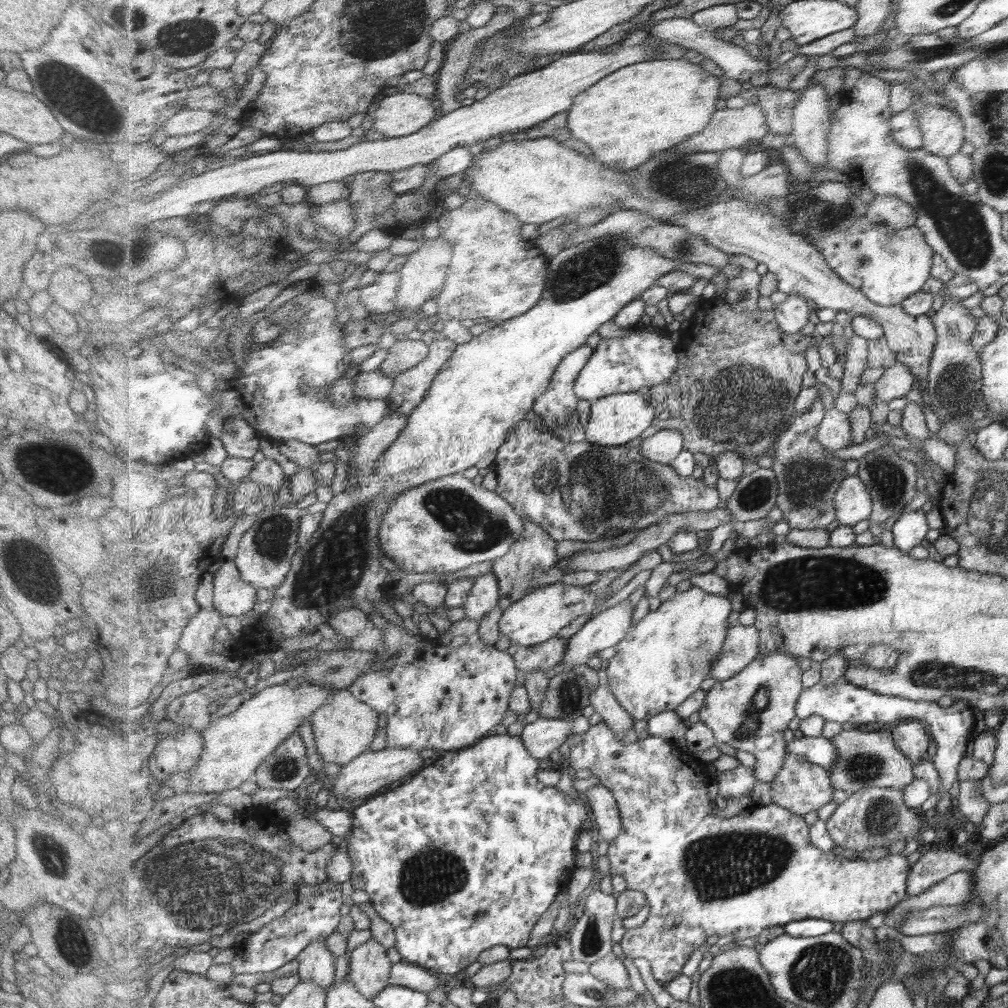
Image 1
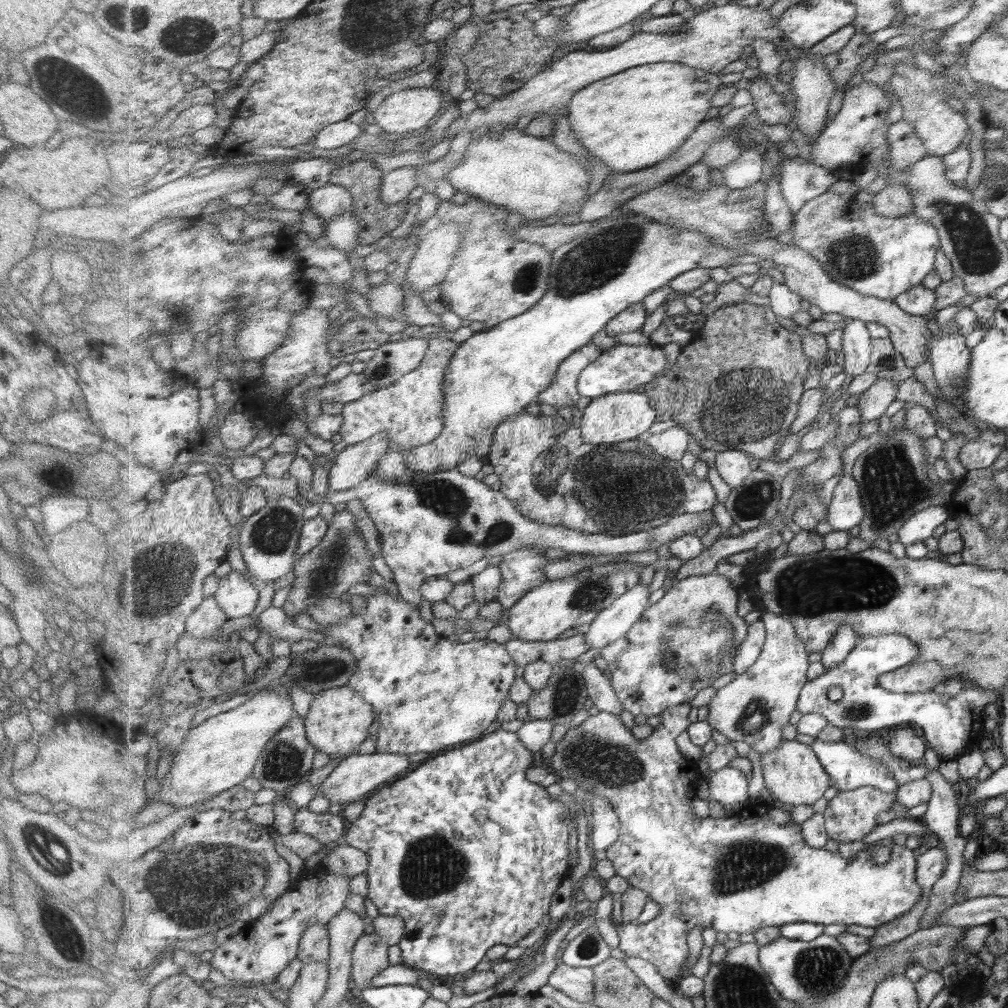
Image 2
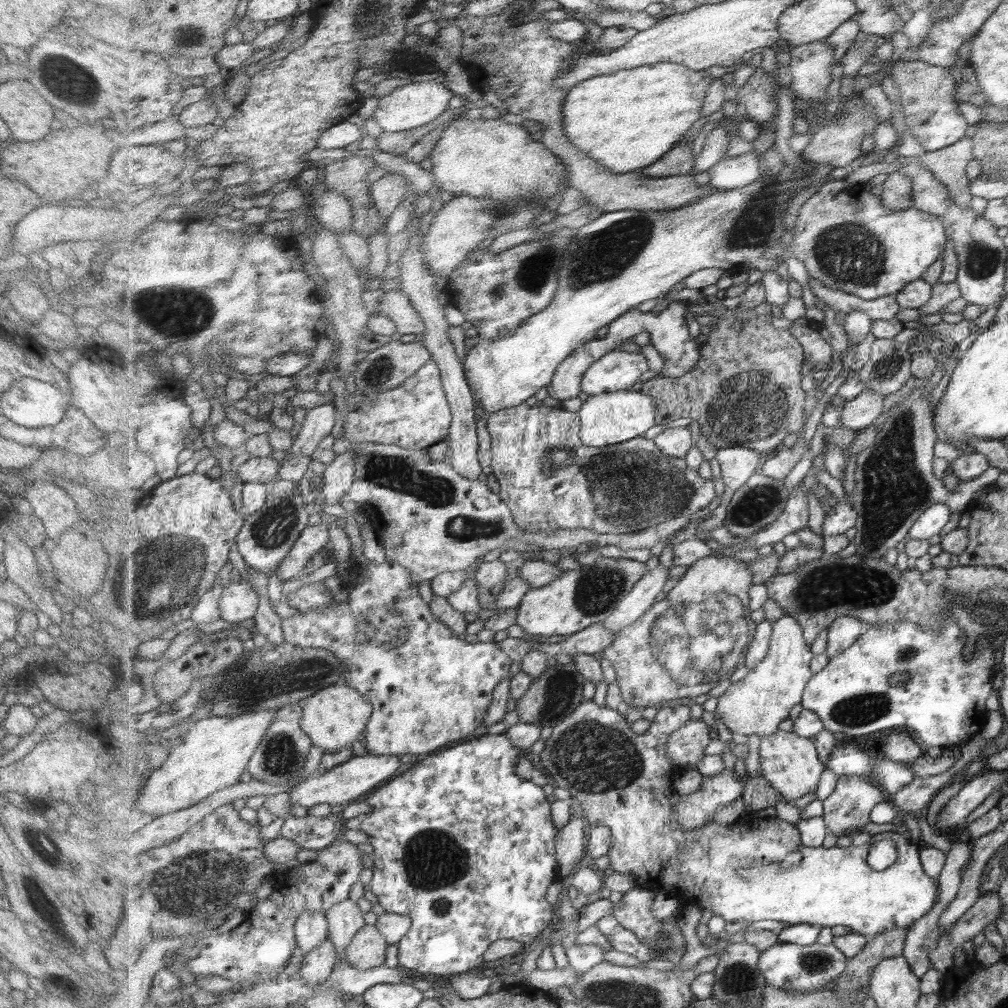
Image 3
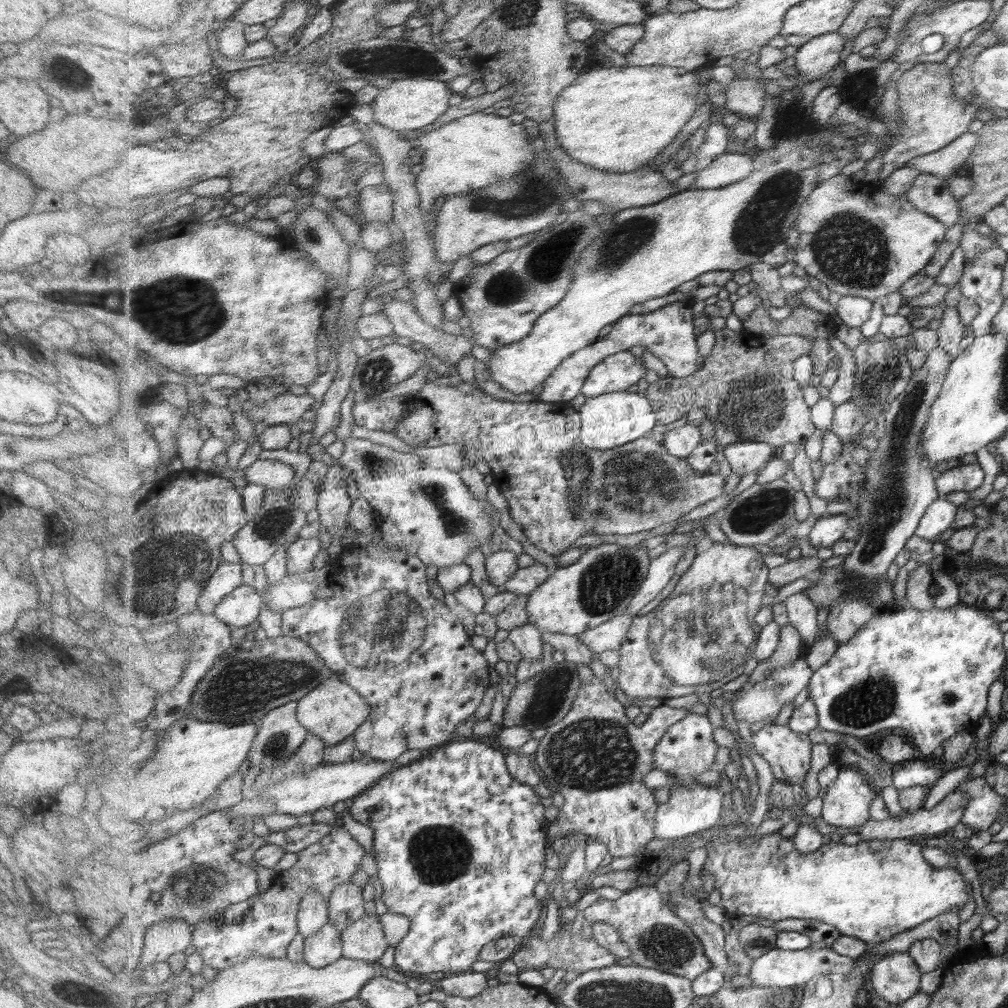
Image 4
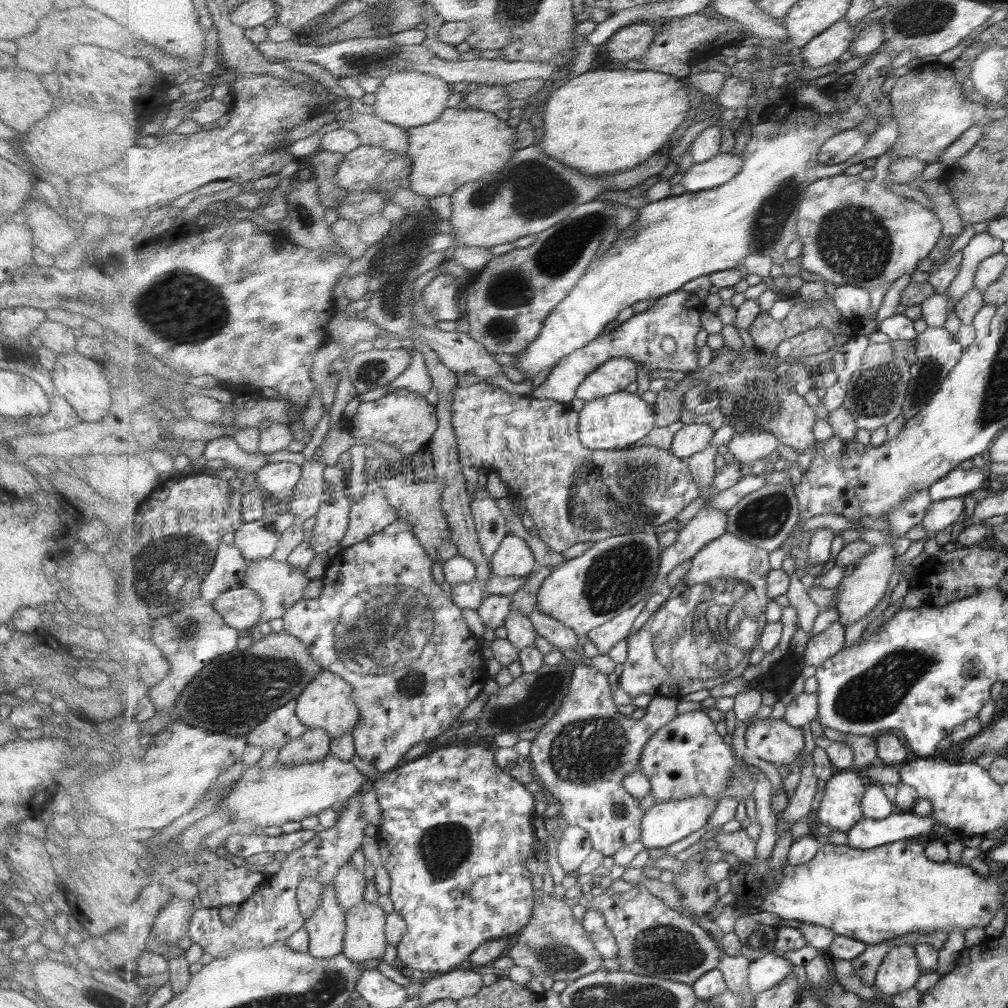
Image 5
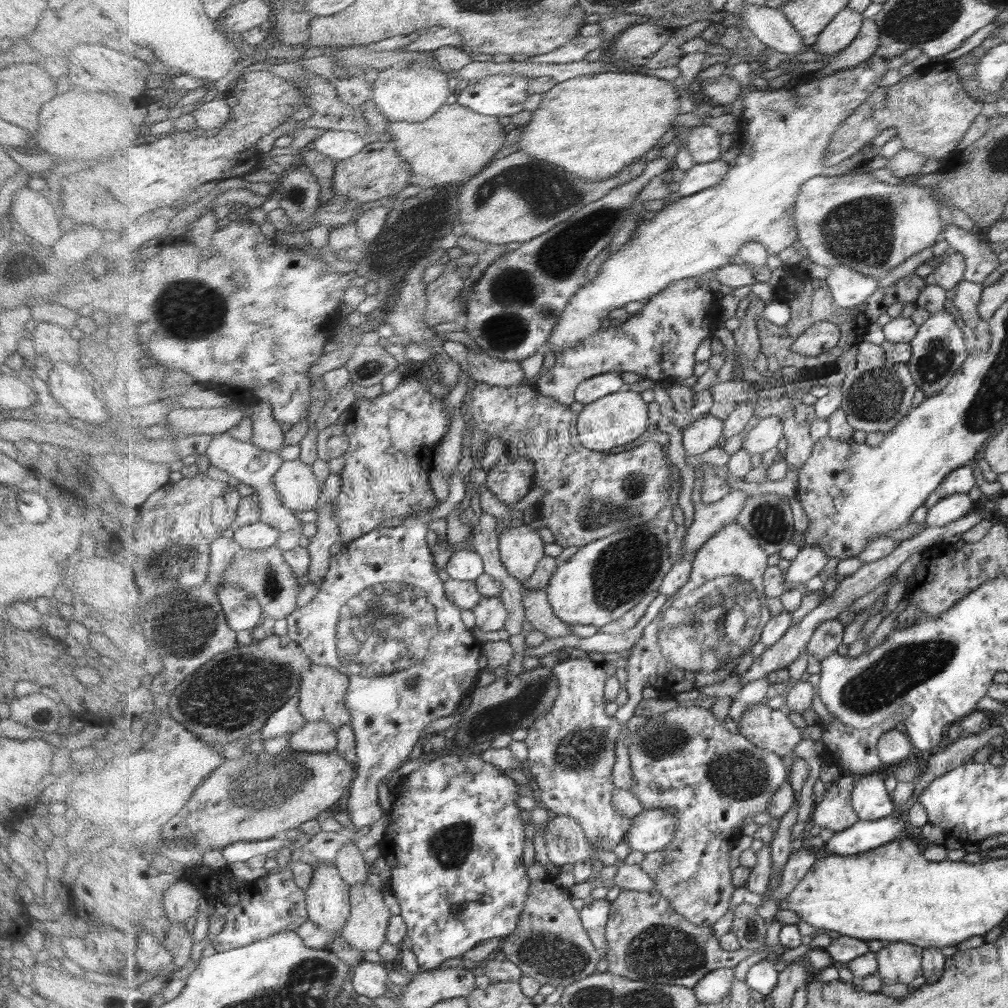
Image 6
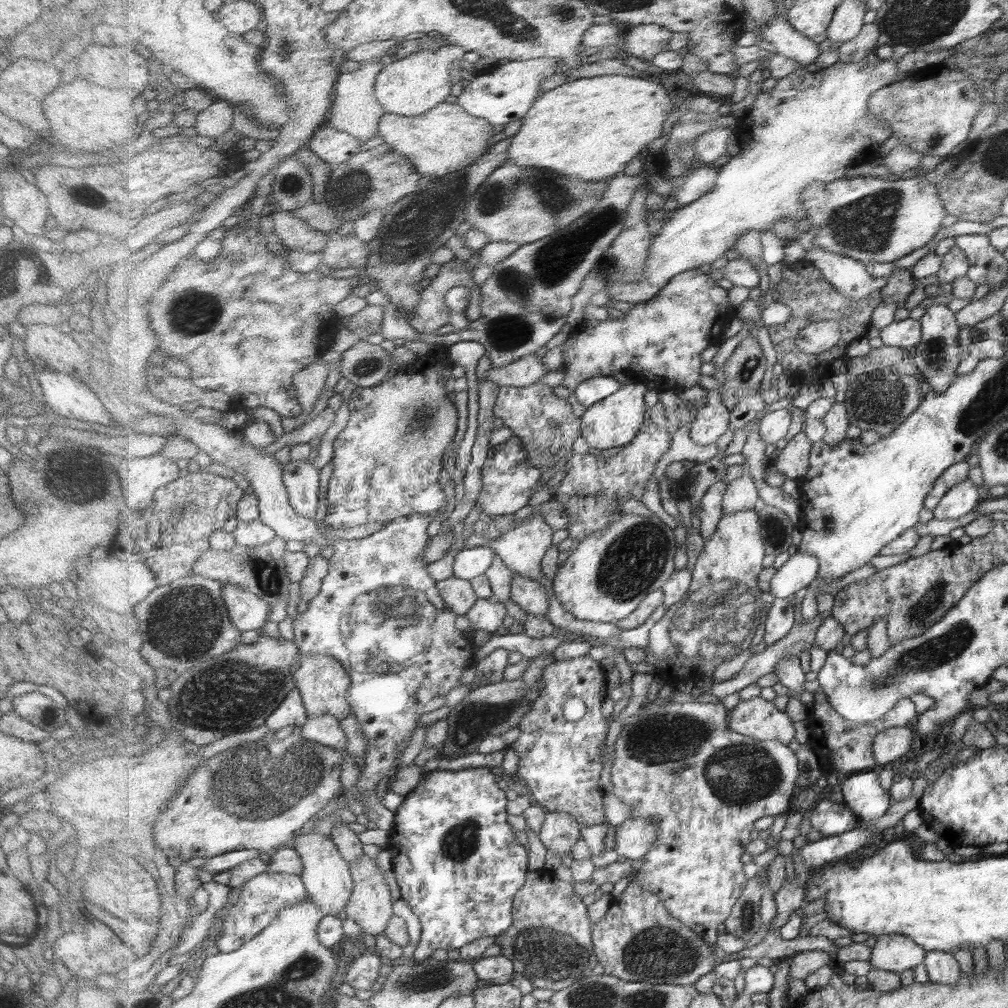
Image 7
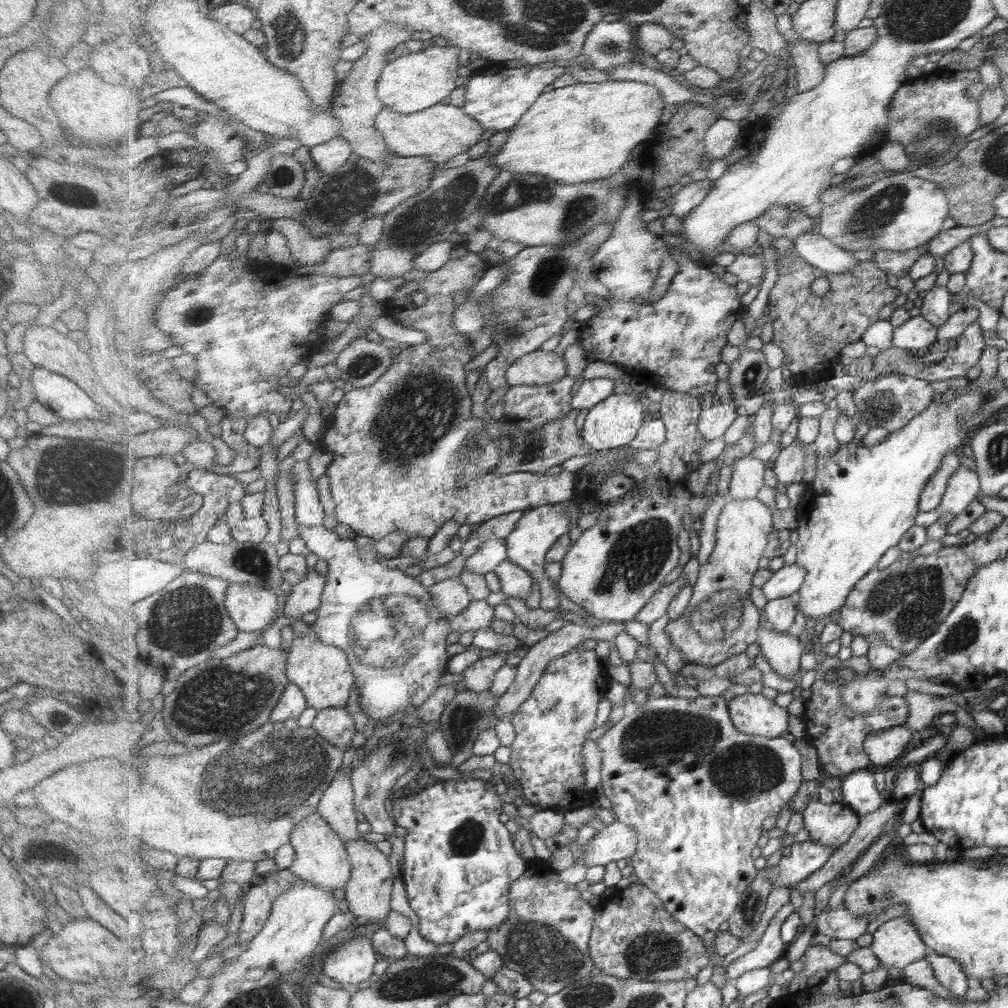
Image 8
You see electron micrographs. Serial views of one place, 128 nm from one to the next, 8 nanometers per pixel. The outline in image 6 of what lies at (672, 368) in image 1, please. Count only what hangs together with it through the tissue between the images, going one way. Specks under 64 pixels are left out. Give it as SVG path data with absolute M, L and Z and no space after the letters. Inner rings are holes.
M609 372L609 374L601 374L594 376L589 380L584 380L577 388L576 400L584 405L597 402L604 396L609 396L625 390L625 380L621 378L621 372Z

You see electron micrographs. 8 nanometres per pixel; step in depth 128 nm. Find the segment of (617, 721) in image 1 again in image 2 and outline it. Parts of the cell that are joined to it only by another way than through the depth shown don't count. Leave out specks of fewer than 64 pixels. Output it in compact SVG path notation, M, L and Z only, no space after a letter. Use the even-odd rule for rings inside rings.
M590 661L581 667L581 673L584 676L588 695L597 709L619 716L623 706L612 686L612 681L605 676L605 672L601 668L597 668L595 662Z

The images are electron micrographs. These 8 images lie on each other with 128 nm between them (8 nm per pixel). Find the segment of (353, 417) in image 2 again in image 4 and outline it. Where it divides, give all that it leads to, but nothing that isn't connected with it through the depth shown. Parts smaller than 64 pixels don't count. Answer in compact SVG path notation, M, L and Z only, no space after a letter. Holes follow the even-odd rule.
M436 369L429 372L427 384L411 397L407 418L403 418L391 433L414 447L460 444L461 448L465 448L461 449L464 457L486 461L491 468L490 480L506 498L514 522L522 526L527 540L537 549L553 557L563 554L571 544L587 534L629 536L675 522L725 492L725 476L699 472L687 459L673 456L662 442L650 437L611 450L587 448L579 439L582 432L581 413L568 403L491 399L484 396L479 387L464 382L459 387L435 383L437 375Z

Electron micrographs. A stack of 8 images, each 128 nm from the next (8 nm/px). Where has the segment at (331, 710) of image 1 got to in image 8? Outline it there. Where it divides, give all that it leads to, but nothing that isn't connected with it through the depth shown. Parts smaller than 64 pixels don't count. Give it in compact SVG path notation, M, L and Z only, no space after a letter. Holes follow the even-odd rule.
M301 620L292 624L295 638L291 642L288 660L288 677L292 684L305 694L308 707L317 711L325 708L345 708L351 698L351 690L357 685L356 673L349 655L340 648L327 645L313 631L313 626Z

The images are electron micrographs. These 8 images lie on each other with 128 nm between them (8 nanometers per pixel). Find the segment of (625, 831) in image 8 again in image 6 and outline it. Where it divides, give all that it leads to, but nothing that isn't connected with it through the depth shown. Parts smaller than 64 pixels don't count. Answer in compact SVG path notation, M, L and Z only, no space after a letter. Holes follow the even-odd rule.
M661 808L644 809L632 818L632 828L624 841L632 850L657 852L673 841L677 814Z

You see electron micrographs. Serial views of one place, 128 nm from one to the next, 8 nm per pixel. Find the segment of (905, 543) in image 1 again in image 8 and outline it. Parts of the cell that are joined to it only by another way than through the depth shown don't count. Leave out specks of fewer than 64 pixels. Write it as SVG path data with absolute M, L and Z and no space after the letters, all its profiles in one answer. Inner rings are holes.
M961 465L951 475L944 500L939 508L942 512L957 516L963 513L971 503L976 502L979 492L982 492L979 473Z

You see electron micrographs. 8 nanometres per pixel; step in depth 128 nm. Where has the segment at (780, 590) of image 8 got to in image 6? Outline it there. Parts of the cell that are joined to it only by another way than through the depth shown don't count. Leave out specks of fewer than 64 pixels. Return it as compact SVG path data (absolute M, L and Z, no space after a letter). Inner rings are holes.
M803 546L785 571L785 582L789 584L805 584L816 578L829 562L829 556L821 546Z

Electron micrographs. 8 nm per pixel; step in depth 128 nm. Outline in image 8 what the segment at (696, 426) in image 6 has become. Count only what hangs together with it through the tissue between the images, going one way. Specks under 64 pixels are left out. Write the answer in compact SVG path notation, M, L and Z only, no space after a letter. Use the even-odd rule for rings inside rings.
M715 397L712 405L709 408L701 409L701 412L697 430L703 433L708 441L725 436L725 432L729 430L729 426L735 422L738 415L735 406L723 405Z

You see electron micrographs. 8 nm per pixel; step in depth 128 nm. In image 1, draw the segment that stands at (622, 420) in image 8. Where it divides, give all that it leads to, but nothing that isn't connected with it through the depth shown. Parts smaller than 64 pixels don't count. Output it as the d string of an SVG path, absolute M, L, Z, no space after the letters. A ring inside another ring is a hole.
M634 392L605 396L591 404L588 423L584 426L585 440L601 446L624 445L639 438L656 418L656 408L648 395Z

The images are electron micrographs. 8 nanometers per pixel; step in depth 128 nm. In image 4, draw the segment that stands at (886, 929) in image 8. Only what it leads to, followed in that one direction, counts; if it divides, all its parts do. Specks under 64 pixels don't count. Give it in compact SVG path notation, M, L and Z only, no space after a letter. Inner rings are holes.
M909 951L883 957L874 964L871 973L875 994L891 1006L899 1006L921 991L924 974Z

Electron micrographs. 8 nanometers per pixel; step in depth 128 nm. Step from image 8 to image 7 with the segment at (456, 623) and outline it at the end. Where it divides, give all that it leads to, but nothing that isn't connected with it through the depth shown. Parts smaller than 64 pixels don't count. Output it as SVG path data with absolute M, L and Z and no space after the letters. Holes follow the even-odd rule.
M479 599L466 614L473 630L485 630L489 633L495 632L503 625L505 616L507 616L507 610L503 602L496 602L493 599Z

